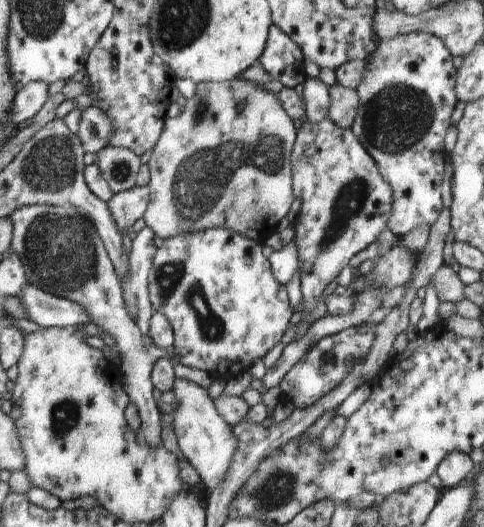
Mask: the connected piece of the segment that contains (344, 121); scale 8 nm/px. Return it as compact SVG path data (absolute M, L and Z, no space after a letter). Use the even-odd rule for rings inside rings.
M339 84L328 87L330 106L327 112L334 125L347 129L351 127L359 107L359 96L356 90L352 90Z

